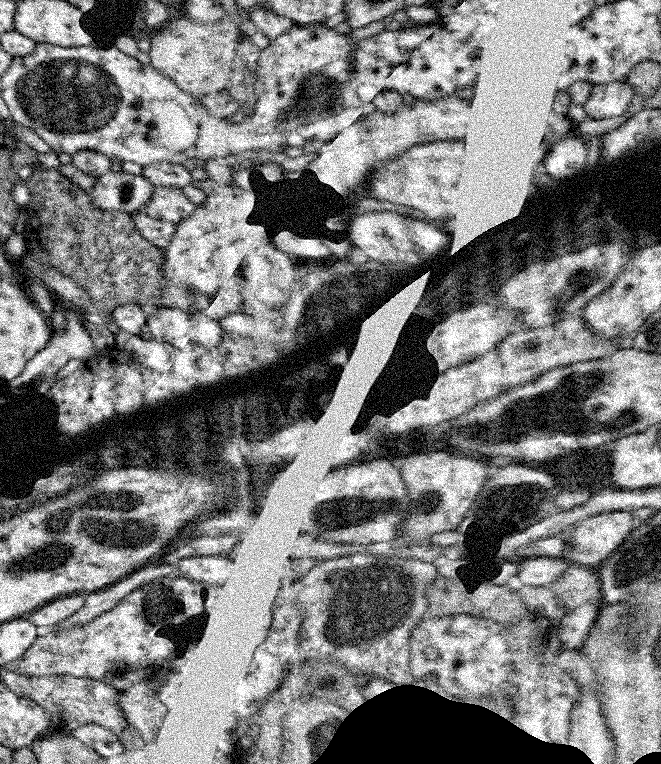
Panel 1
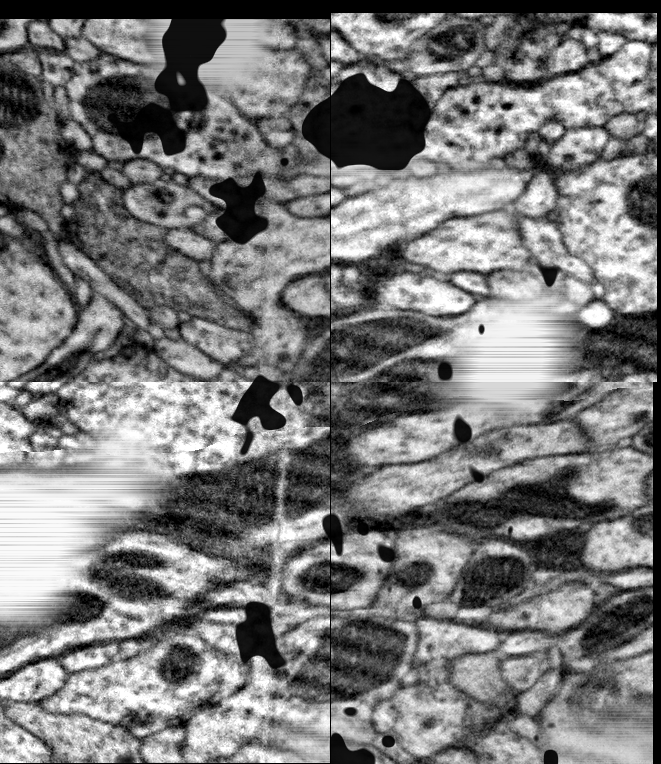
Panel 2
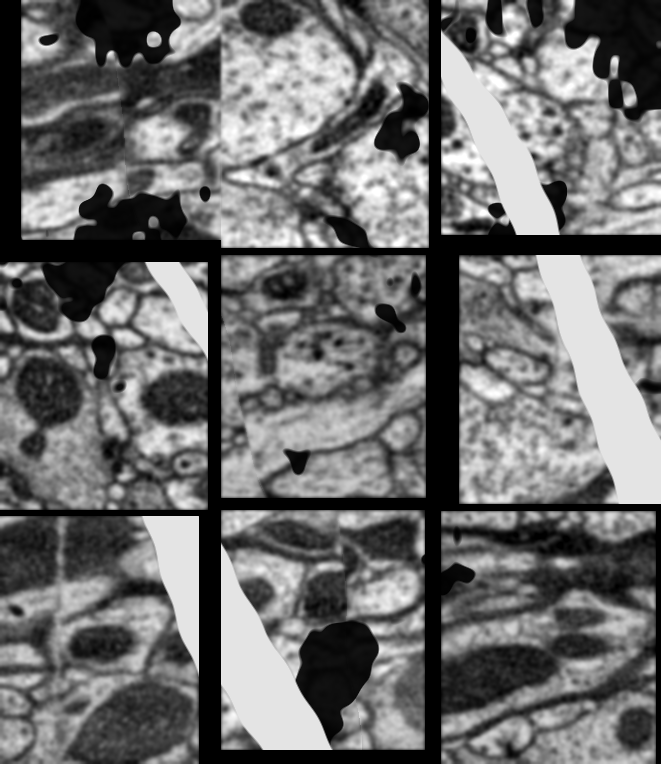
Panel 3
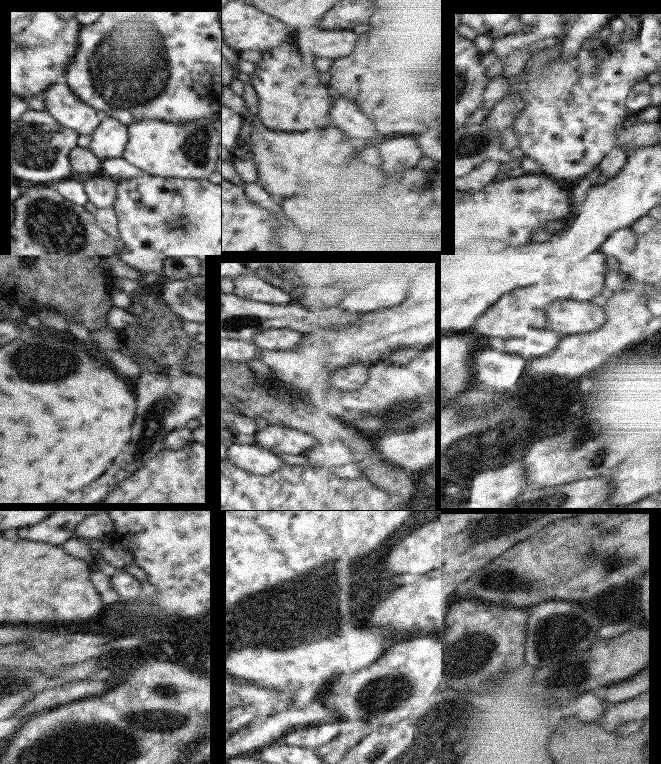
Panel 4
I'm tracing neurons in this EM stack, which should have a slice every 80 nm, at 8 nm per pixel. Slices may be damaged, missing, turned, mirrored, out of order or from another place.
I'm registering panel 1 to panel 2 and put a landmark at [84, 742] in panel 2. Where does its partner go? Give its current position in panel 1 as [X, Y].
[66, 699]

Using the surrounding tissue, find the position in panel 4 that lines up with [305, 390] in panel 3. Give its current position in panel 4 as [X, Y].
[513, 243]

